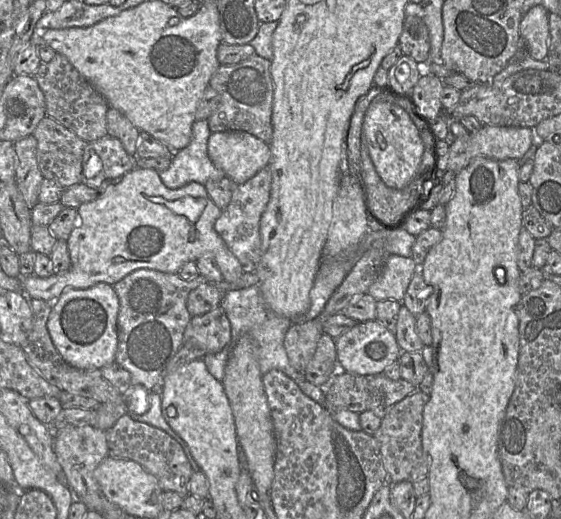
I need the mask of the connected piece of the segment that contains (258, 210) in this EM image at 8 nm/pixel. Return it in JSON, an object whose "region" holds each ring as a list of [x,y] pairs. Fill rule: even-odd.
{"region":[[[269,166],[243,184],[233,184],[232,197],[222,210],[214,228],[238,258],[244,272],[254,272],[261,259],[260,220],[270,199],[272,172]]]}

